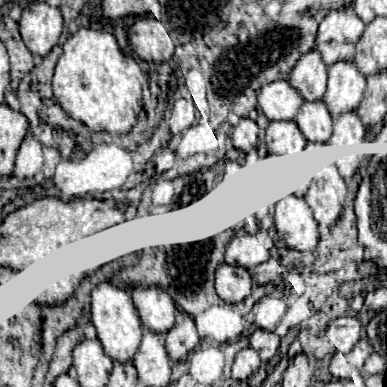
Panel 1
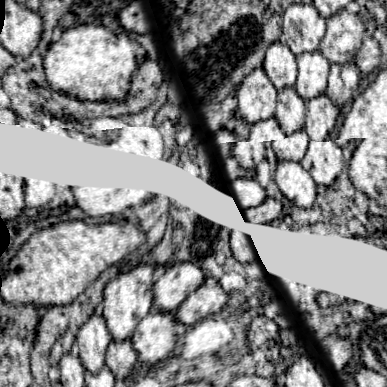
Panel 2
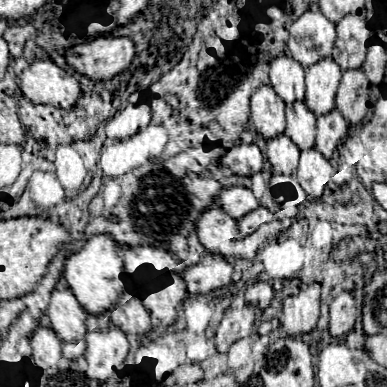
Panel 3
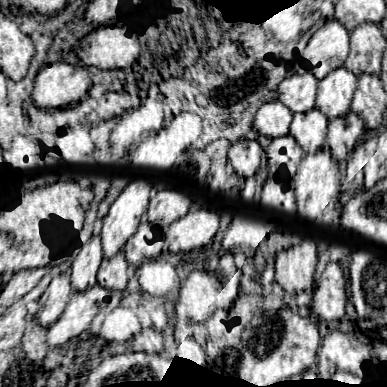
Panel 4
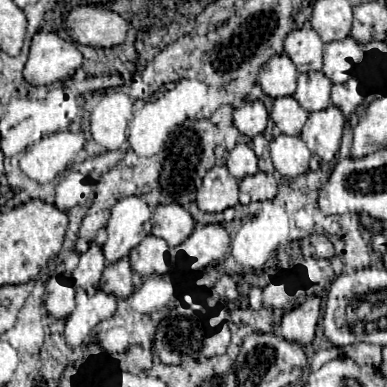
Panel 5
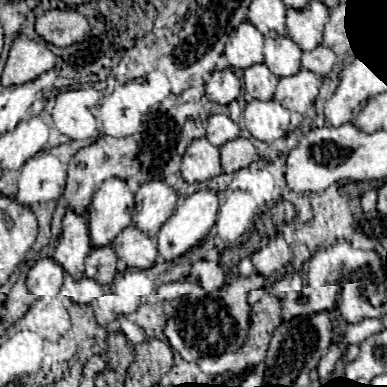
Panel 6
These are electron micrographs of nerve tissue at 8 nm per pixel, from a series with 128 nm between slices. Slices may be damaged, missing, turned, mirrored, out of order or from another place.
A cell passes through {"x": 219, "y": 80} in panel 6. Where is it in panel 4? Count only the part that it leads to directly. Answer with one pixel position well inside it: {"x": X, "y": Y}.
{"x": 246, "y": 156}

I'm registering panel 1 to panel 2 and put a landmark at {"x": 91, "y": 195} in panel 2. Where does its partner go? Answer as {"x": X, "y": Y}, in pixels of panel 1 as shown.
{"x": 68, "y": 173}

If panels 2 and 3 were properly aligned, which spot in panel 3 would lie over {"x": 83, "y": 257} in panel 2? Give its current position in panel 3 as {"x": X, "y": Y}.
{"x": 25, "y": 250}

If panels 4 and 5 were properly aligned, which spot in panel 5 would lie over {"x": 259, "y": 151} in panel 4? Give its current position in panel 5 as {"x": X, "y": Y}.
{"x": 264, "y": 121}

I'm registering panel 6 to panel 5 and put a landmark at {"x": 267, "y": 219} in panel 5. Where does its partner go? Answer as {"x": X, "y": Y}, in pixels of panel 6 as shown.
{"x": 251, "y": 190}

